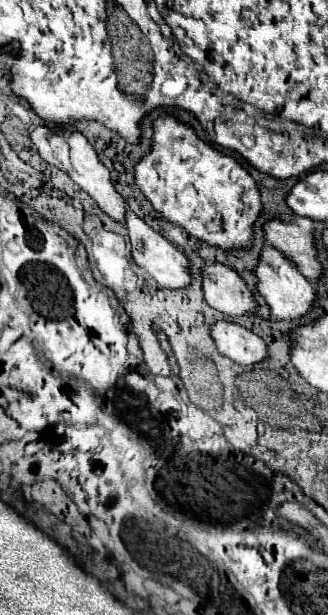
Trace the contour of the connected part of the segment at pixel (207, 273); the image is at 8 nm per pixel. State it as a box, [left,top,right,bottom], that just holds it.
[202,263,256,317]

